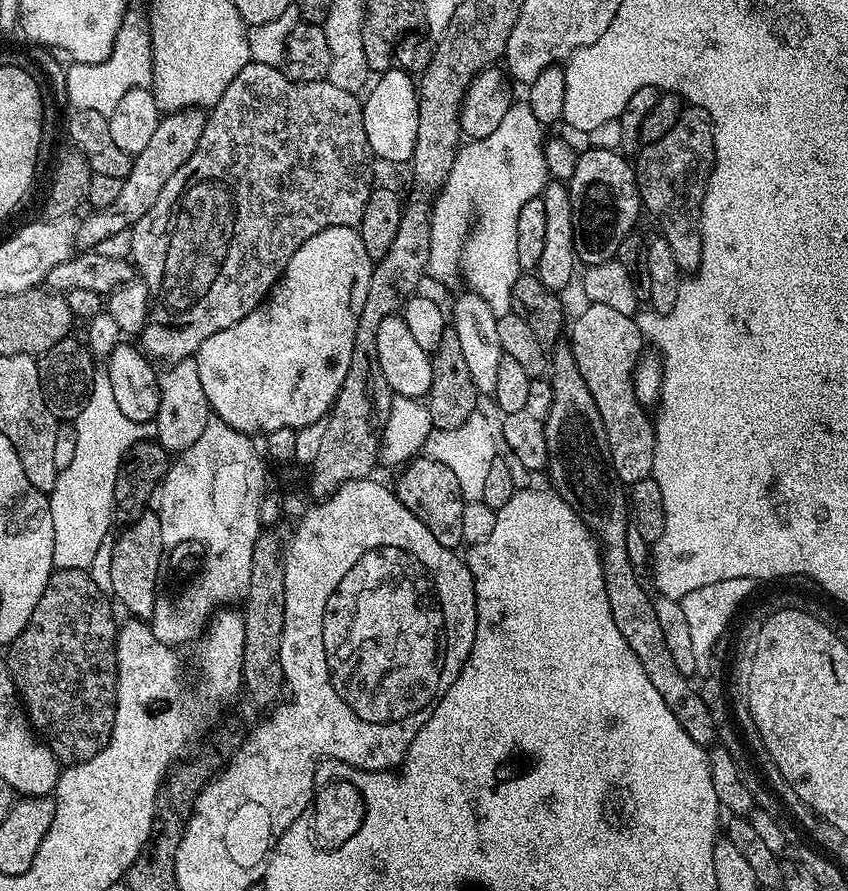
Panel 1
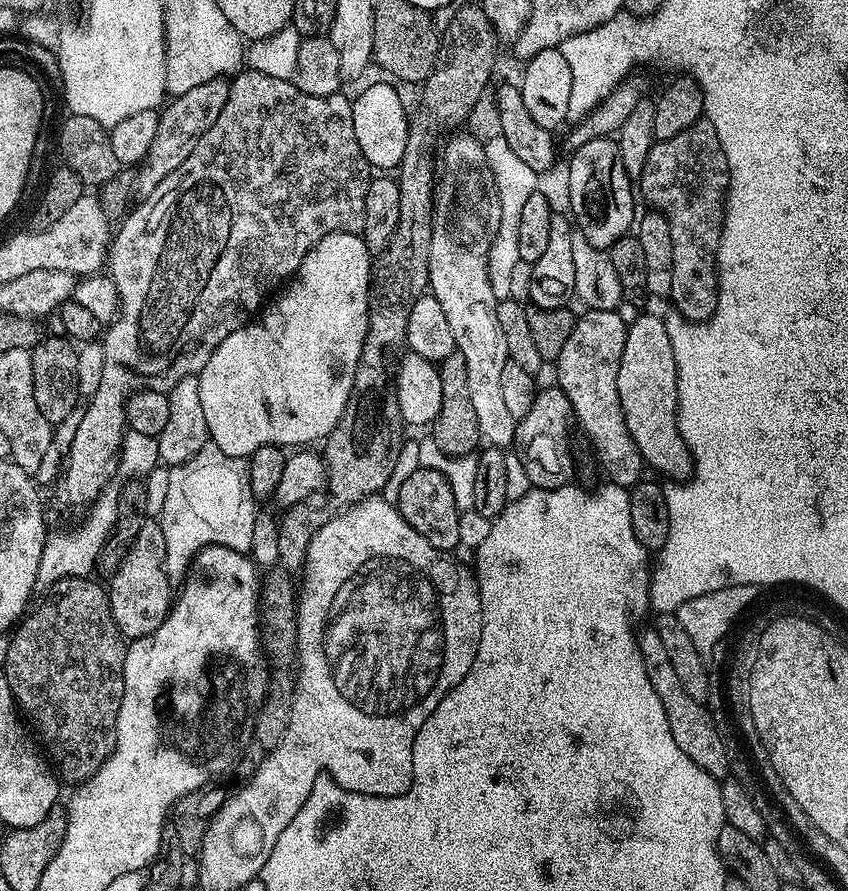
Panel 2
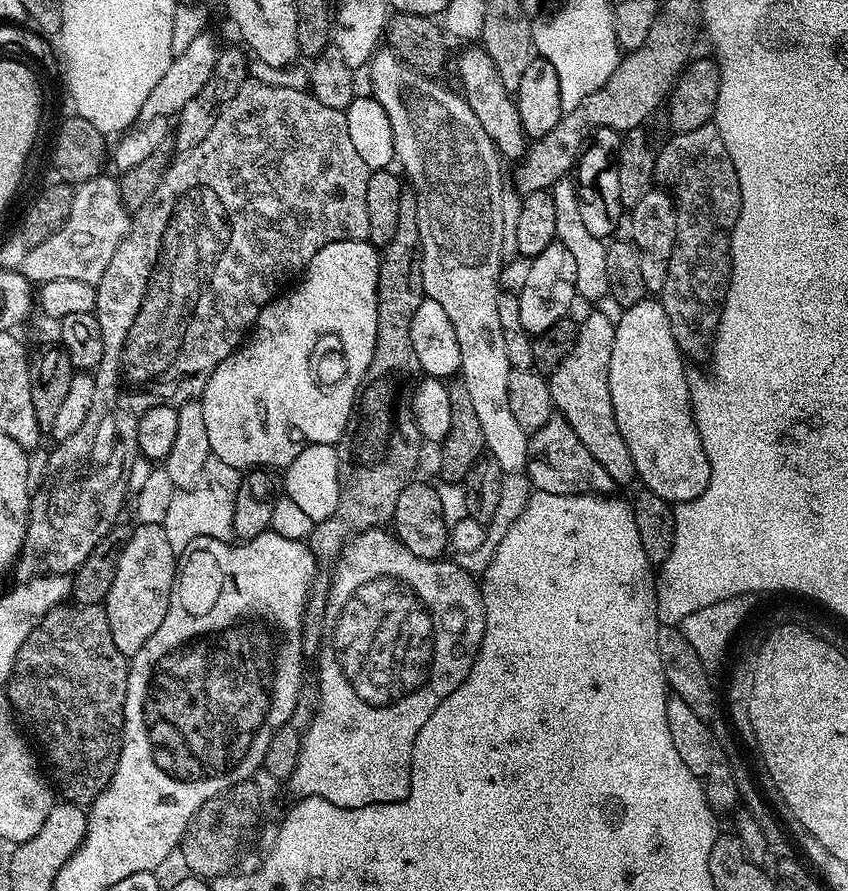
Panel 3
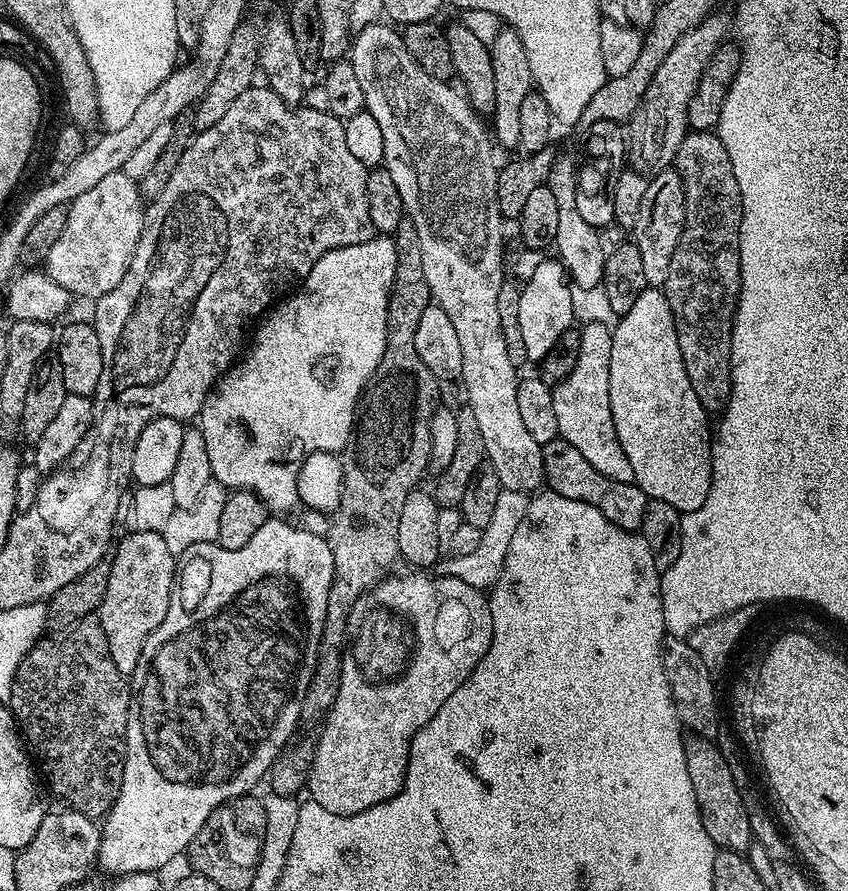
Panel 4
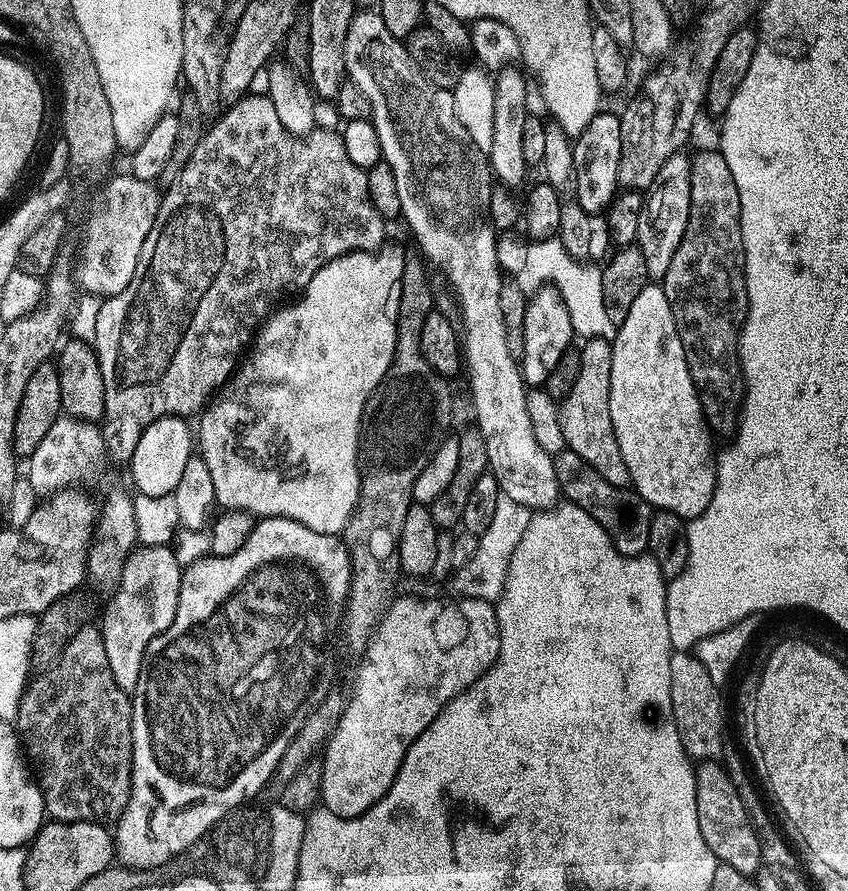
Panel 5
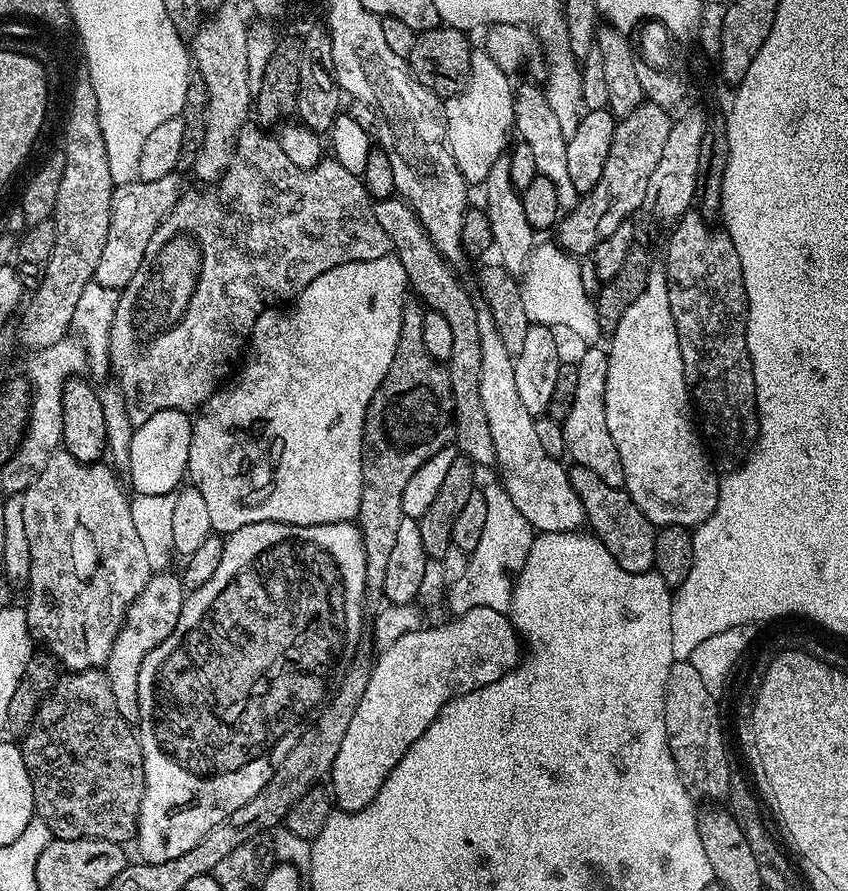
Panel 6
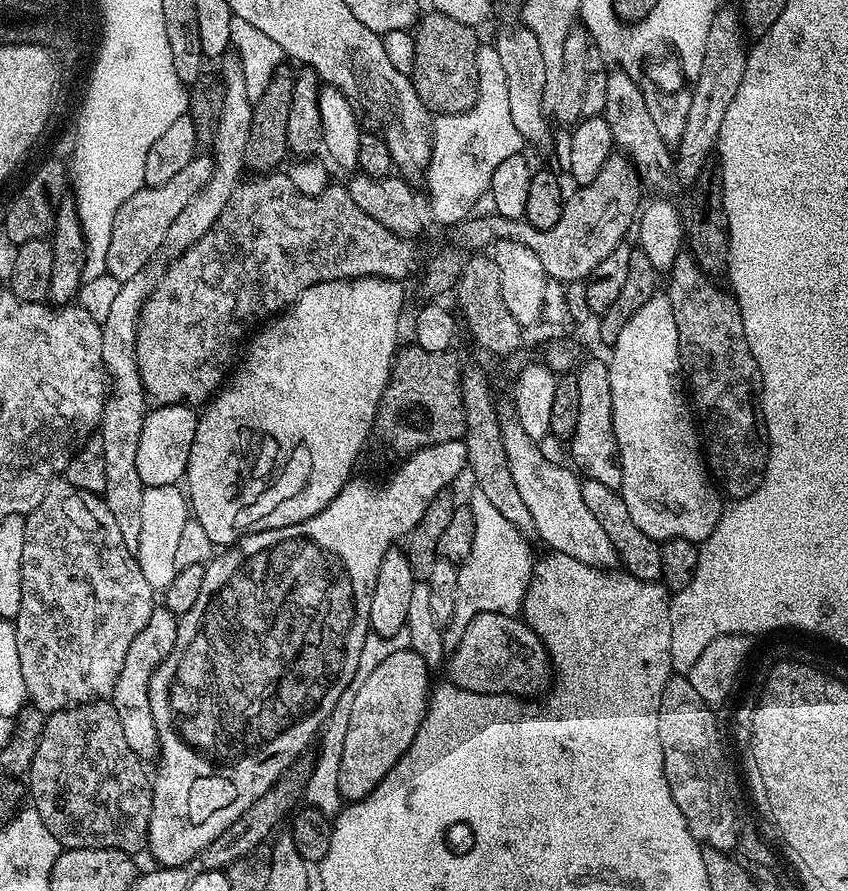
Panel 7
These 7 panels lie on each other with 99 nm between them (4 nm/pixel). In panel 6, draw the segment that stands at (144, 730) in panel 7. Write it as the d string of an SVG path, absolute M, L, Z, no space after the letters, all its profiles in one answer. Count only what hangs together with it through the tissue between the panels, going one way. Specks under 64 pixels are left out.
M172 570L157 571L146 582L142 594L134 598L132 605L128 607L128 613L124 619L124 624L118 630L118 638L114 638L114 646L110 650L110 658L106 665L106 671L110 678L110 690L114 693L114 703L118 706L118 711L122 713L122 718L133 726L139 725L138 718L138 674L142 670L142 662L146 662L146 654L154 650L178 626L178 614L182 614L182 606L186 589L183 579L176 576Z

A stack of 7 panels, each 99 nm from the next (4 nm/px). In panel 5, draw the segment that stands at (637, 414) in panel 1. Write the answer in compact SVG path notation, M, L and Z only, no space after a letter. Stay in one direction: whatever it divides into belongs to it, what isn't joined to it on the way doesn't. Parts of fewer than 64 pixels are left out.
M602 337L583 341L584 348L579 349L580 365L578 379L570 394L559 401L562 438L567 451L578 454L582 462L594 466L606 482L615 488L627 489L632 483L630 470L622 459L622 450L618 450L618 438L614 434L614 422L610 422L610 366L612 365L612 342Z

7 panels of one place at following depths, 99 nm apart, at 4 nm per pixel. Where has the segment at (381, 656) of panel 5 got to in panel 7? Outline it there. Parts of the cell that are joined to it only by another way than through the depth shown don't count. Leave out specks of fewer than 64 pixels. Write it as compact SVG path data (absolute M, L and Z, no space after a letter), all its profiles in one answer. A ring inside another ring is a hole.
M478 614L466 626L464 633L455 641L456 649L451 649L450 659L447 661L448 672L451 683L459 688L470 690L473 694L481 698L491 698L501 694L506 696L518 696L521 698L536 698L540 691L553 683L554 673L552 670L552 660L548 656L548 651L544 648L543 640L534 634L534 630L523 619L506 614ZM409 650L395 652L382 662L356 689L350 710L350 726L346 730L346 746L342 746L342 766L338 770L338 790L345 801L365 800L372 791L394 770L398 758L406 754L410 742L414 742L414 734L418 734L418 726L422 726L424 716L428 712L430 683L428 684L430 667L419 653Z

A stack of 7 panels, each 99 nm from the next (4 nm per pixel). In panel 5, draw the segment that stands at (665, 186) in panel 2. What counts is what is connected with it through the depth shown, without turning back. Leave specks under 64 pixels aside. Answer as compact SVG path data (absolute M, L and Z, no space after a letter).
M719 150L700 152L691 157L690 170L690 218L686 222L686 234L674 250L670 270L666 270L662 287L670 302L674 322L678 326L678 338L682 338L682 350L686 350L686 366L702 406L704 420L713 437L736 435L740 427L740 410L744 407L744 374L740 370L740 332L744 320L728 320L736 307L741 307L742 298L747 297L746 274L744 273L744 243L740 225L740 199L734 186L734 176L726 158Z

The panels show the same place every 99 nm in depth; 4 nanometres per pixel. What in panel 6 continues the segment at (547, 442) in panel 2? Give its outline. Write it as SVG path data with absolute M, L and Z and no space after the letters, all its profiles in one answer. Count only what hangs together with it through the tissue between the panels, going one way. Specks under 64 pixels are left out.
M572 464L568 468L568 478L570 486L574 486L574 494L578 494L578 502L582 502L591 535L597 536L602 546L610 550L610 558L614 558L614 562L618 562L618 566L630 574L653 571L654 542L658 528L649 522L642 510L638 510L638 506L634 506L627 492L602 482L594 470L586 470L586 466L581 464Z

